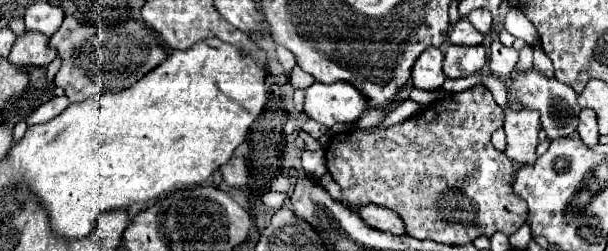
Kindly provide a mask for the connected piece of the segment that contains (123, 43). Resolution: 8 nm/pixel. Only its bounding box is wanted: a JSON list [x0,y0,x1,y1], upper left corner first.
[51,16,167,102]

